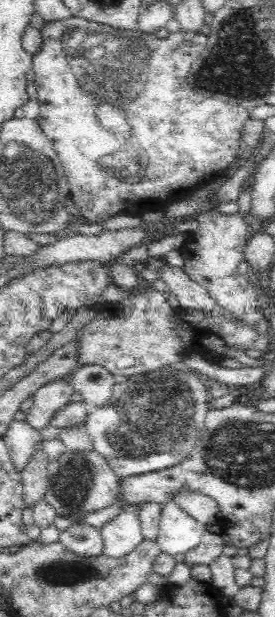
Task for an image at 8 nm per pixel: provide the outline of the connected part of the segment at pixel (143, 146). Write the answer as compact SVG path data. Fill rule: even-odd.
M75 16L63 19L63 21L45 21L45 25L40 30L43 45L33 55L32 59L32 69L35 73L34 85L37 90L36 100L40 107L40 115L36 123L54 146L54 151L59 157L70 188L70 196L73 197L75 207L79 209L82 217L89 219L92 223L103 223L103 221L107 221L109 217L115 217L115 215L141 216L141 213L153 212L155 207L165 208L219 179L235 160L235 153L238 151L239 139L241 139L243 131L243 123L250 118L249 111L237 105L237 103L203 97L200 93L193 91L186 82L192 61L195 61L195 58L201 55L207 45L211 33L210 25L211 23L203 24L197 31L180 29L169 33L166 38L160 39L153 34L141 33L138 29L133 31L116 30L113 27Z

